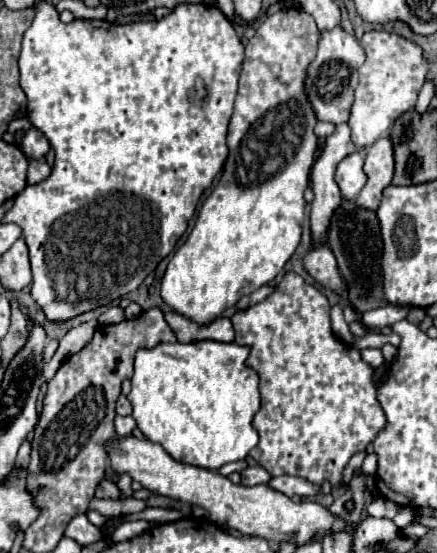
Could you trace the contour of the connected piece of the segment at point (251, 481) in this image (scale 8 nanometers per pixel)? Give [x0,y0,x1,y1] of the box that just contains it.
[241,464,271,486]

